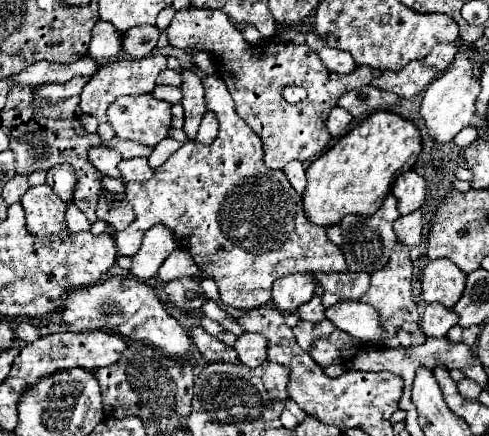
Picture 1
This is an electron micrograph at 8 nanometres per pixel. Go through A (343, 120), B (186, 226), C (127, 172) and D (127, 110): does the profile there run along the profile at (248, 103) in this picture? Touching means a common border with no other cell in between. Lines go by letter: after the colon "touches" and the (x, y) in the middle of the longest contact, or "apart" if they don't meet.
A: touches (325, 121)
B: touches (247, 124)
C: apart
D: apart

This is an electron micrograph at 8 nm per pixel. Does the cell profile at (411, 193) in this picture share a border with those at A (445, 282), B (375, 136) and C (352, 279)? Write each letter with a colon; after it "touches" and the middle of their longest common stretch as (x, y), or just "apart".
A: apart
B: touches (397, 177)
C: apart

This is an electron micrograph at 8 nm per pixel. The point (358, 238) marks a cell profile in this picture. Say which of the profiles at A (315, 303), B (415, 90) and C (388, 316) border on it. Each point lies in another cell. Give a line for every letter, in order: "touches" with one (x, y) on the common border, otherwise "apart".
A: apart
B: apart
C: touches (388, 260)

